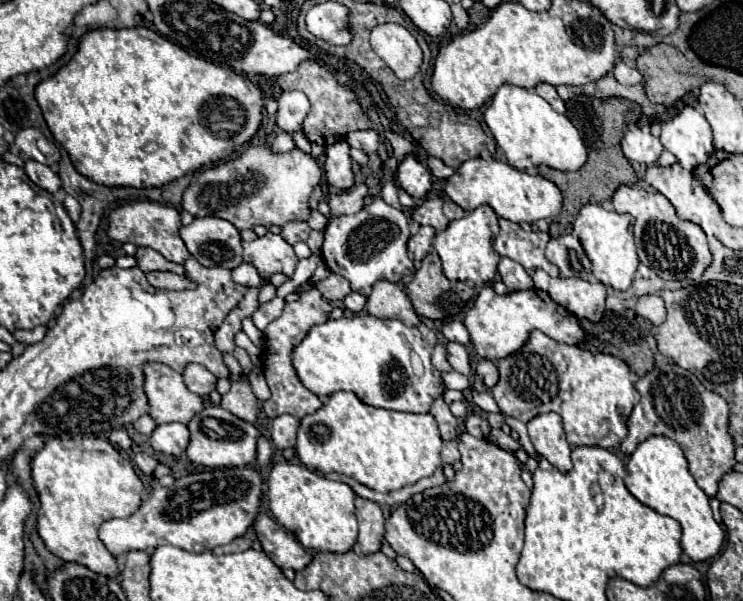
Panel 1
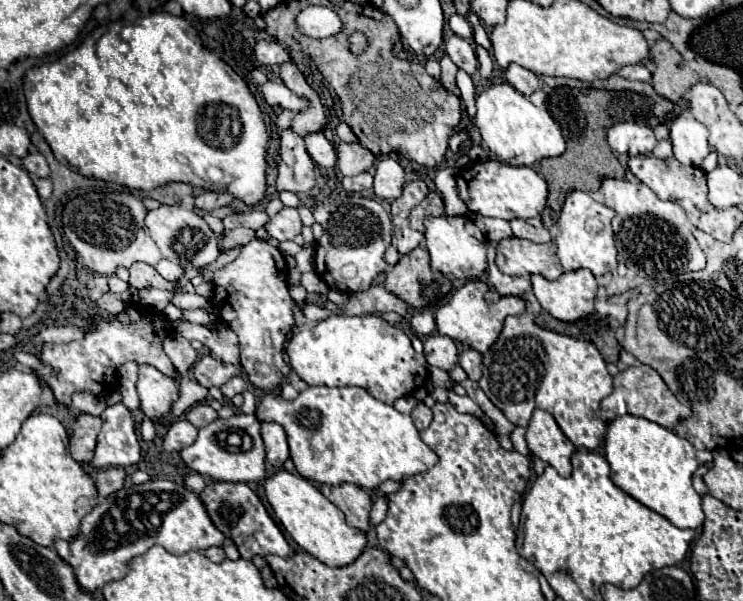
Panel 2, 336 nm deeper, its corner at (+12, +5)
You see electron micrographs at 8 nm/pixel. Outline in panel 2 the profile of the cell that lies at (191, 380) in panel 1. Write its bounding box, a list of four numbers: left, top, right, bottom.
[194,355,242,387]

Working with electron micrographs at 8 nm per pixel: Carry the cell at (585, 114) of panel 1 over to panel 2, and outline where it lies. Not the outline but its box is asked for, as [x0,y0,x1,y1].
[540,87,624,211]

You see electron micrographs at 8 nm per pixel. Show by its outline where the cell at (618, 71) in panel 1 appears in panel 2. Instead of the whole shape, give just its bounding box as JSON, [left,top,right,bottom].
[618,65,652,81]

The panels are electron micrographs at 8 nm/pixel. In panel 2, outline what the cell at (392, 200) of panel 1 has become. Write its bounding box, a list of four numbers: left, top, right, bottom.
[342,173,372,193]

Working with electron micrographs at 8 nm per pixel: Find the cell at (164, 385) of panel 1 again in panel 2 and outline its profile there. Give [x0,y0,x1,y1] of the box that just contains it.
[136,365,178,421]

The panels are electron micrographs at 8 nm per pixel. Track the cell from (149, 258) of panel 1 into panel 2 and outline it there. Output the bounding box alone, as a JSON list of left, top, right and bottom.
[130,263,178,291]

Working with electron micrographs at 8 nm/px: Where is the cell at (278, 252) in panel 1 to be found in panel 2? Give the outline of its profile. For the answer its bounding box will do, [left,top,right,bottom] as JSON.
[212,239,300,391]

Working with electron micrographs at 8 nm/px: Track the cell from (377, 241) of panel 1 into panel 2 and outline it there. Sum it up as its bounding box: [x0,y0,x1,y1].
[314,195,392,293]

